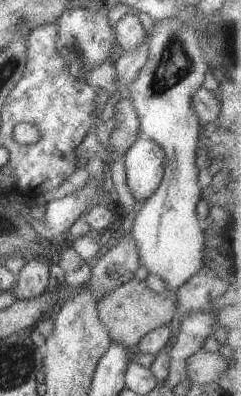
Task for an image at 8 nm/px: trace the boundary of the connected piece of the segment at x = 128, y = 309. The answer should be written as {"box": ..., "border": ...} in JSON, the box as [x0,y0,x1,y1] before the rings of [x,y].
{"box":[97,277,178,350],"border":[[[134,277],[110,291],[97,303],[101,323],[108,331],[111,341],[122,344],[127,349],[136,350],[138,341],[150,331],[161,326],[168,326],[178,313],[175,290],[153,292],[144,281]]]}

